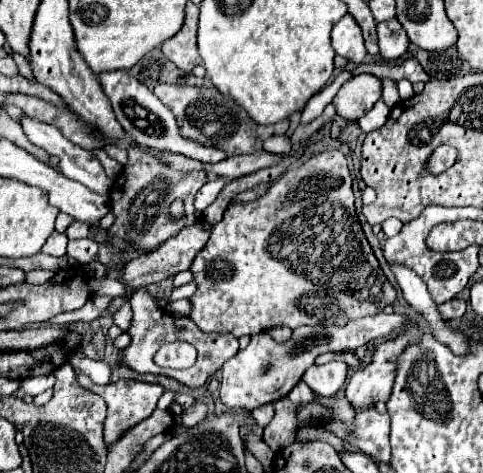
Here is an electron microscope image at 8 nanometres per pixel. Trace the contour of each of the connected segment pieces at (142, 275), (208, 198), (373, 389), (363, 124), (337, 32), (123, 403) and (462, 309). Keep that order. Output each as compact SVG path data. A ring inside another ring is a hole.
M199 219L195 225L183 227L179 231L179 235L167 239L167 243L161 243L155 251L129 261L125 265L125 269L123 269L123 283L125 283L125 287L129 291L135 291L135 289L145 287L149 283L159 283L161 279L167 279L171 275L177 275L179 271L187 271L191 267L195 255L205 247L205 243L209 239L209 233L211 233L211 223L207 223L205 219Z
M213 177L213 179L209 179L201 189L199 189L199 193L195 195L195 211L201 215L215 199L217 199L217 195L221 193L221 189L227 185L227 179L223 179L223 177Z
M405 331L397 339L379 343L375 347L373 359L369 365L357 369L349 381L347 381L347 399L355 409L359 407L371 407L377 401L387 401L391 395L391 387L395 381L395 367L399 361L401 351L411 345L413 341L419 341L423 331Z
M379 99L379 101L371 107L371 111L369 111L365 117L359 119L359 127L361 127L365 133L369 133L369 131L373 131L373 129L383 127L385 121L387 121L387 117L389 117L389 107Z
M349 13L333 27L331 45L337 55L341 55L353 63L361 63L367 55L365 45L363 45L363 35L361 35L355 19L351 19Z
M77 373L77 381L83 389L89 389L89 391L101 395L107 403L107 419L105 419L105 431L103 431L107 447L111 443L115 443L115 439L119 439L119 435L129 431L131 427L135 427L135 423L147 419L147 415L153 413L155 403L163 395L161 385L151 385L151 383L141 383L141 381L117 381L117 383L109 383L109 385L95 385L95 383L91 383L91 379L87 379L81 373Z
M457 297L457 299L451 299L451 301L443 303L443 305L439 305L439 311L441 311L447 319L461 319L466 313L466 309L466 301L459 297Z

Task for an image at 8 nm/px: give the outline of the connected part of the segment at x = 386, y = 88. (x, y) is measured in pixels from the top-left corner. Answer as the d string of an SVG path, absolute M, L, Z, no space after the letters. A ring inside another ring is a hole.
M383 79L383 101L389 105L389 107L395 107L399 103L399 93L397 93L397 83L393 79Z

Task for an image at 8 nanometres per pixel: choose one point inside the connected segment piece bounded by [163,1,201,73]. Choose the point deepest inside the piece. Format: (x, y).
(182, 48)

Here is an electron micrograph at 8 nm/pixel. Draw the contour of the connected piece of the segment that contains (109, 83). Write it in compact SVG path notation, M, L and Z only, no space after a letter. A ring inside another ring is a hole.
M109 71L109 73L101 73L99 83L105 91L105 95L109 97L113 111L117 115L117 121L121 123L125 135L143 145L143 147L151 147L151 149L159 149L159 151L171 151L171 153L179 153L185 157L191 157L195 161L201 163L219 163L223 159L227 159L227 153L219 147L205 147L201 143L195 143L187 137L181 135L179 125L175 123L175 115L173 111L163 105L155 93L151 89L147 89L143 83L139 83L135 77L131 77L127 71Z

